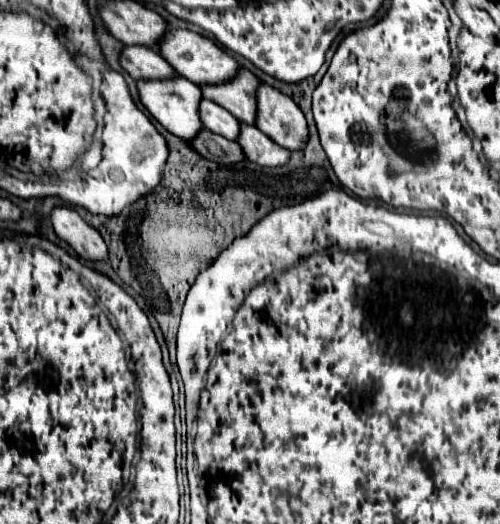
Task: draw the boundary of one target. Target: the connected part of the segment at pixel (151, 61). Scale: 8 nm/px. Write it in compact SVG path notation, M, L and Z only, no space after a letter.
M125 46L121 54L121 66L135 80L173 80L177 78L175 68L163 60L157 48L149 46Z

